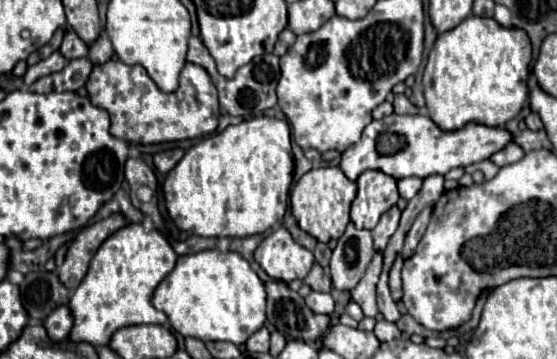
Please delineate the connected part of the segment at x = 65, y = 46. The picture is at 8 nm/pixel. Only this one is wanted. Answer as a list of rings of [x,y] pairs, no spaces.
[[[68,28],[64,34],[64,42],[60,46],[60,54],[68,60],[88,56],[88,44],[82,42],[82,38],[78,38],[78,34],[72,28]]]

